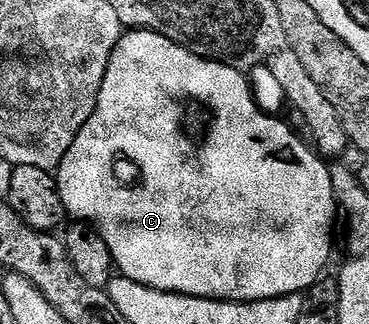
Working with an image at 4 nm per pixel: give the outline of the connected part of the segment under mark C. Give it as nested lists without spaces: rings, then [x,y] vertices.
[[[128,30],[113,49],[113,57],[109,61],[109,69],[97,97],[97,109],[93,109],[93,117],[85,121],[81,133],[77,133],[73,145],[69,145],[69,153],[65,153],[57,168],[57,182],[64,212],[72,220],[82,221],[99,232],[109,253],[115,258],[118,274],[122,278],[178,295],[224,299],[230,303],[252,303],[306,292],[326,272],[323,270],[331,259],[331,230],[334,227],[336,230],[337,227],[331,167],[323,164],[326,162],[318,151],[306,142],[303,144],[295,136],[295,131],[289,124],[266,115],[255,104],[247,78],[244,72],[235,67],[197,57],[181,45],[152,31]]]

